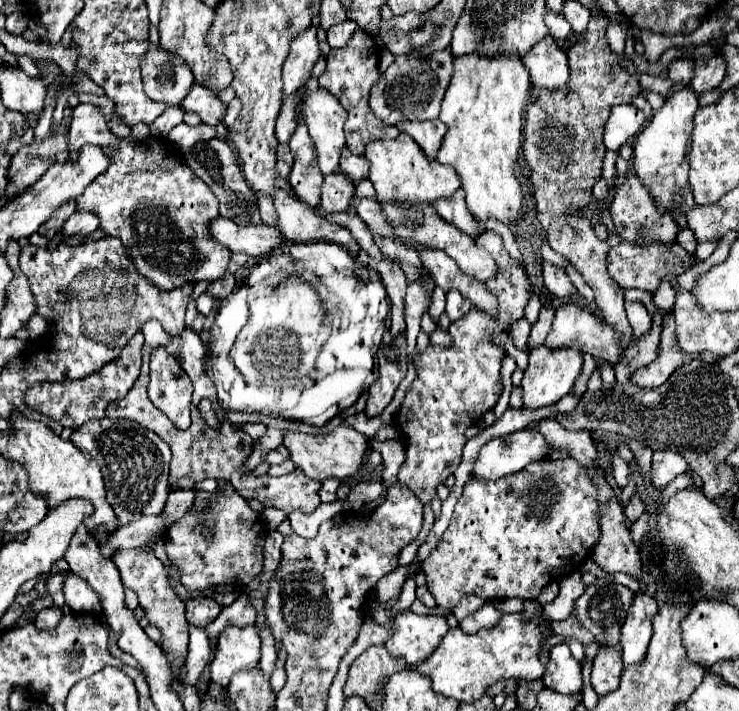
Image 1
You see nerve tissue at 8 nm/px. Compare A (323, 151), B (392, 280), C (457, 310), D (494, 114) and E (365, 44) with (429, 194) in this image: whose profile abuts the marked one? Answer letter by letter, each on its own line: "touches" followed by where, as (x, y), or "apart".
A: apart
B: apart
C: apart
D: touches (452, 168)
E: touches (379, 139)

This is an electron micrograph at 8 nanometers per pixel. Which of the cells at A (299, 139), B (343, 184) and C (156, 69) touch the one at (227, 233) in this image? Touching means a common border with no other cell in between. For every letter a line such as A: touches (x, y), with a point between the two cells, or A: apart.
A: apart
B: apart
C: apart

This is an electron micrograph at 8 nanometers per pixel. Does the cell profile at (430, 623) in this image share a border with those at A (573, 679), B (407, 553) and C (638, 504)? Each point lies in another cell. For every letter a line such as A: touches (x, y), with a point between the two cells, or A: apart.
A: apart
B: apart
C: apart

